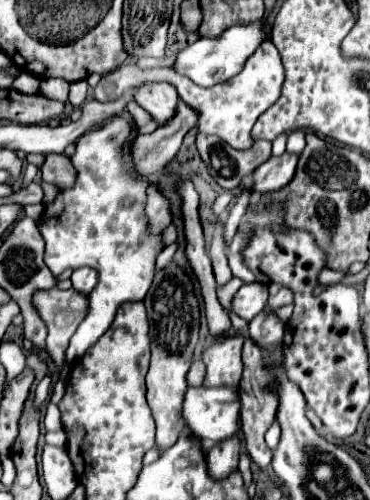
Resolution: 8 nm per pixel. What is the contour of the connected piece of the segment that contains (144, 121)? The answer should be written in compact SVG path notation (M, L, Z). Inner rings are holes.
M130 101L130 103L126 105L126 109L128 109L128 113L134 117L134 121L136 121L136 125L138 125L138 133L152 133L152 131L158 129L158 125L156 125L156 121L152 119L152 115L148 115L148 111L144 111L136 101Z

